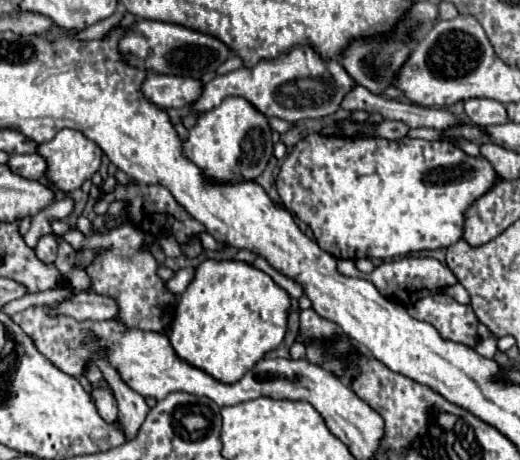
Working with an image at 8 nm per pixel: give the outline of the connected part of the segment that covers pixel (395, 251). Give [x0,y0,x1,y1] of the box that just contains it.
[276,132,496,258]

